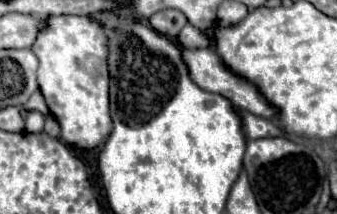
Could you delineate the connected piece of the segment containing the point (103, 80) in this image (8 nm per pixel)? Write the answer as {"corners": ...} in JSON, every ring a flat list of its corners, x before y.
{"corners":[[49,16,49,26,45,28,45,34,37,38,31,50,39,58,39,70,37,70,39,88,49,106,49,114,61,126,61,140,67,146,79,150,93,150,105,144,105,140,113,130,113,122,109,116,109,70,105,62,107,46,99,24,89,16]]}

